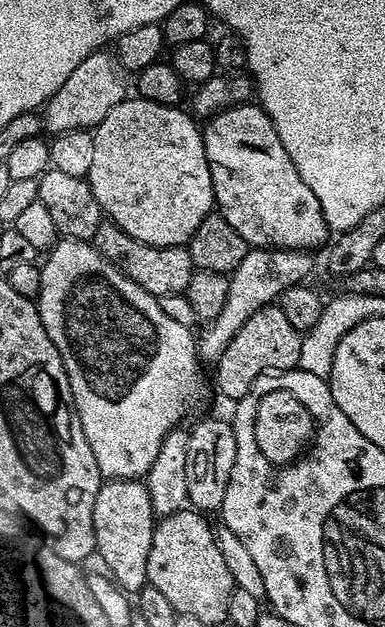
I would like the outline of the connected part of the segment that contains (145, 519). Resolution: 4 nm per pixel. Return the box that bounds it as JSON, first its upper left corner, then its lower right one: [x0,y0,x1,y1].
[93,479,155,594]

